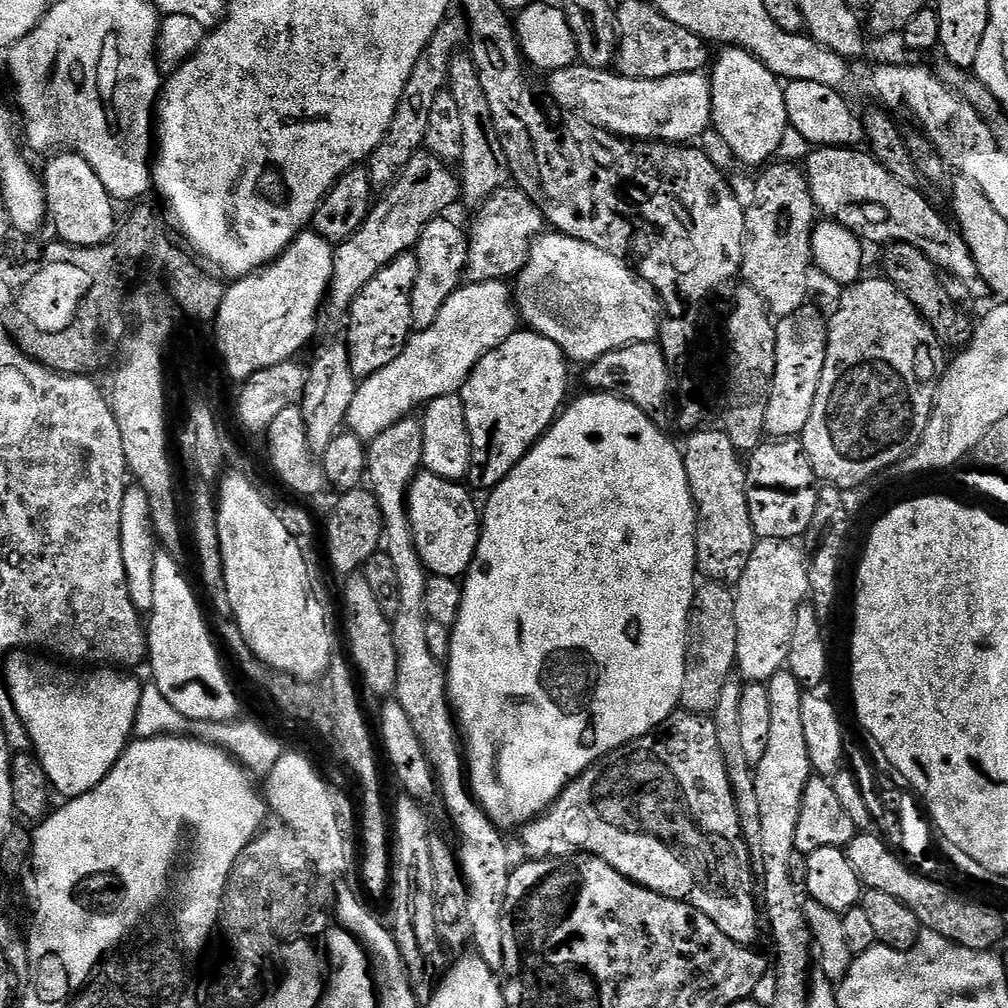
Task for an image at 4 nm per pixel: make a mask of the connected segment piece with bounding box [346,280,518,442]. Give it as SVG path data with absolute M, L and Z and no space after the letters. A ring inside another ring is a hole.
M505 281L465 283L446 298L446 306L442 306L434 326L421 332L413 331L397 360L359 381L348 411L347 431L362 441L371 442L407 417L411 408L419 409L434 398L459 393L477 362L517 331L514 292Z

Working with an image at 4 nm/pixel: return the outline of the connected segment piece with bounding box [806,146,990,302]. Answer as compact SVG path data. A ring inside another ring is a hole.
M817 147L806 157L806 175L810 194L817 209L824 212L829 221L856 233L861 241L879 246L893 242L909 244L926 254L941 272L952 275L968 291L973 301L989 299L990 293L982 274L978 274L978 262L970 254L966 242L951 223L946 224L936 213L931 202L912 184L904 184L894 178L867 151L856 152L855 147Z

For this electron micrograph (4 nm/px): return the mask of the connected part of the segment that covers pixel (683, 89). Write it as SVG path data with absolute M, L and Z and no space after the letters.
M573 66L551 73L547 80L549 94L558 103L565 104L560 106L583 114L597 128L605 128L612 135L633 142L696 142L709 131L712 122L712 81L704 72L657 80L632 80L612 70Z

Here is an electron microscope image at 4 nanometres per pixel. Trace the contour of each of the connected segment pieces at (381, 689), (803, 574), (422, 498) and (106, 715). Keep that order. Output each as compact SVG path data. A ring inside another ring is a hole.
M353 574L343 583L344 632L348 635L347 651L350 653L351 663L362 677L365 689L368 687L376 696L391 697L396 691L398 674L398 654L394 646L392 620L384 613L382 606L378 606L378 598L374 598L374 590L370 590L370 582L366 582L364 575Z
M757 539L742 578L734 585L734 617L737 622L736 665L745 681L762 684L787 665L794 618L809 599L808 562L799 543Z
M427 470L417 472L408 488L407 509L412 527L410 540L431 575L456 580L463 577L472 564L480 541L482 512L478 504L476 508L471 494L463 483L443 480Z
M21 650L13 652L3 665L3 679L8 682L8 693L18 710L18 718L26 726L32 739L34 754L42 762L53 789L60 792L64 798L81 796L106 778L110 770L124 753L136 730L136 715L140 705L141 681L127 676L127 671L117 670L112 666L100 666L95 670L88 670L84 677L73 688L60 684L60 672L52 664L44 660L35 660L35 655Z

